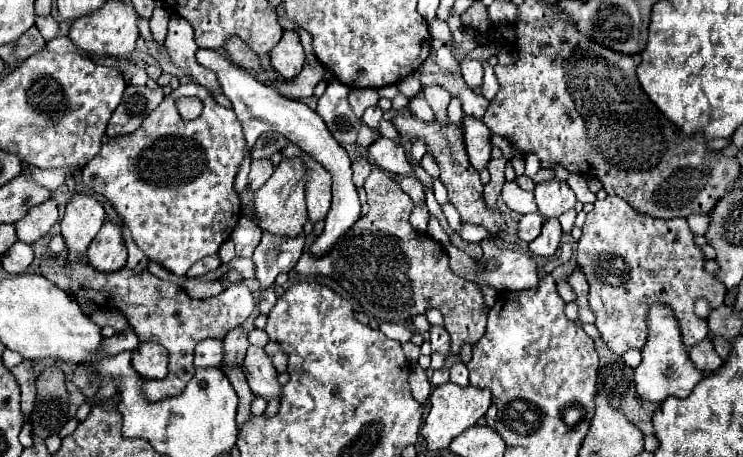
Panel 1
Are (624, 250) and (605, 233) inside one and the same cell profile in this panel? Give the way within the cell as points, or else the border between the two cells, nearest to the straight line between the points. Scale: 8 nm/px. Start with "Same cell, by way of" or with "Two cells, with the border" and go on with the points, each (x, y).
Same cell, by way of (614, 243)

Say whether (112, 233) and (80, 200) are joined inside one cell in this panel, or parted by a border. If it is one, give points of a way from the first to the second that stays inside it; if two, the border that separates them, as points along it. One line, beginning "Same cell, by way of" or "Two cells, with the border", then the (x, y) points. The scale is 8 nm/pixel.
Two cells, with the border (84, 257), (88, 251), (88, 246), (91, 246), (92, 240), (94, 240), (96, 234), (99, 234), (100, 228), (102, 228), (107, 219)

